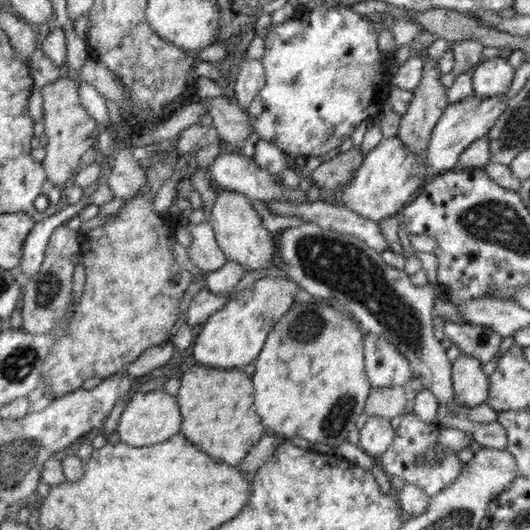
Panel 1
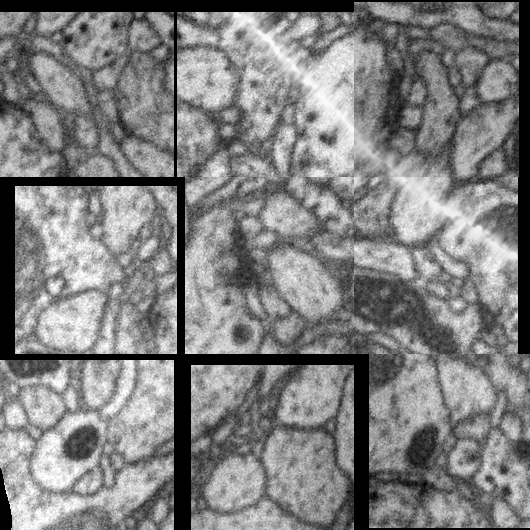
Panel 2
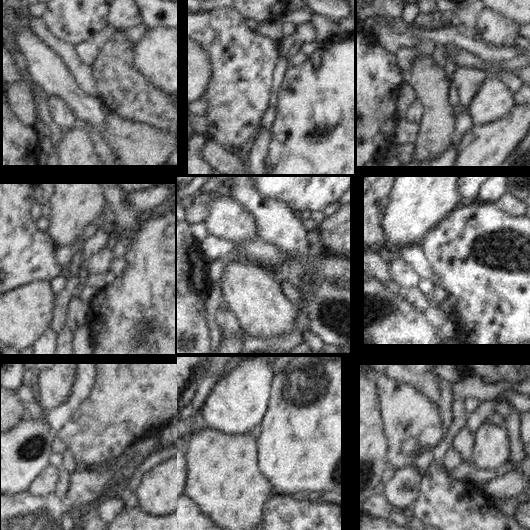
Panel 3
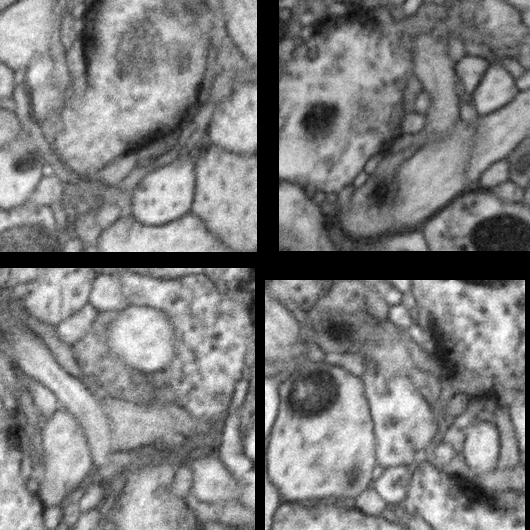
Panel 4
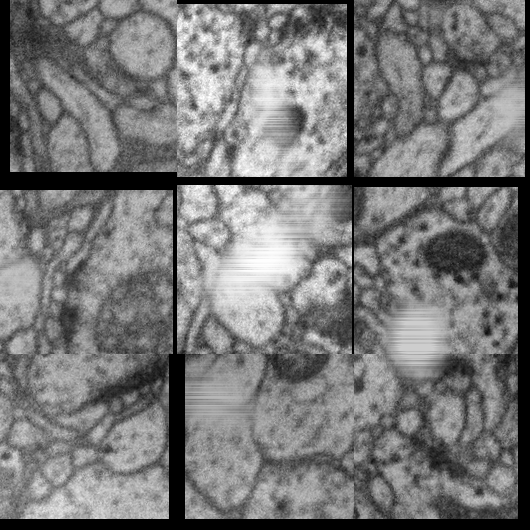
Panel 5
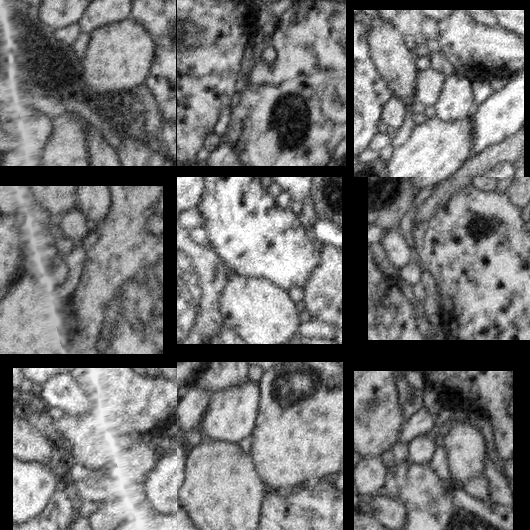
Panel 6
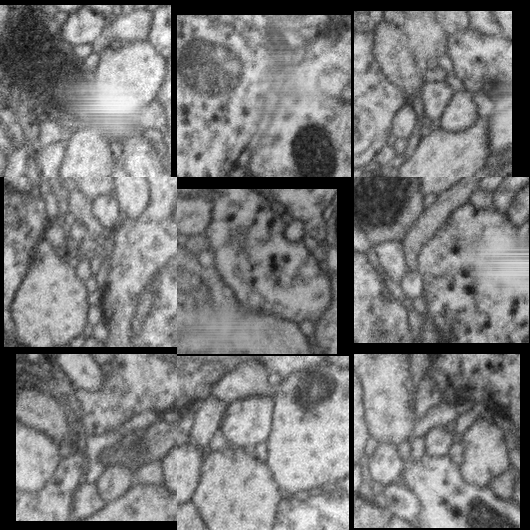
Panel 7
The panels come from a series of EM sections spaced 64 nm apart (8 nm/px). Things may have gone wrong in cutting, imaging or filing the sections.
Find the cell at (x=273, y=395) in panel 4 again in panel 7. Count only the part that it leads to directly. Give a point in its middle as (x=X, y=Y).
(x=246, y=423)

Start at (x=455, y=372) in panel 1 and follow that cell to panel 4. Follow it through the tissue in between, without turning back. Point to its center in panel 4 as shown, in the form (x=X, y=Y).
(x=481, y=446)

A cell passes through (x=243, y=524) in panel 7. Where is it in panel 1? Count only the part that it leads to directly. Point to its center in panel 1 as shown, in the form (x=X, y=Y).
(x=217, y=406)

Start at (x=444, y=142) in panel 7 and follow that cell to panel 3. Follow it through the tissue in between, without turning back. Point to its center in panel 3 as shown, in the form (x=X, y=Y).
(x=420, y=197)

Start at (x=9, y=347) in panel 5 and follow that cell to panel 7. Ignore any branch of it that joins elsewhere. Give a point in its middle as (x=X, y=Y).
(x=82, y=368)

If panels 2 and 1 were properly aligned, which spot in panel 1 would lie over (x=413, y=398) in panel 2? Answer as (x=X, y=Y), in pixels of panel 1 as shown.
(x=333, y=366)

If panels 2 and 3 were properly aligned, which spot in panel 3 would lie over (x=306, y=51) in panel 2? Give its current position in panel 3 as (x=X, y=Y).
(x=303, y=58)

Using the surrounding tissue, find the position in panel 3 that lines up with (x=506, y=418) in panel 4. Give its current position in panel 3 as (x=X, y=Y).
(x=516, y=424)

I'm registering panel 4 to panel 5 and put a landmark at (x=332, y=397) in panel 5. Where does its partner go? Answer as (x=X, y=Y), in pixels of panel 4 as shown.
(x=346, y=435)

